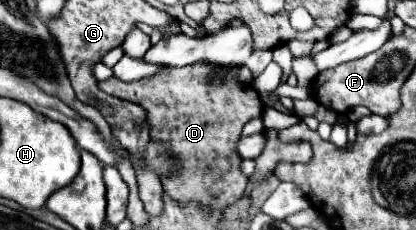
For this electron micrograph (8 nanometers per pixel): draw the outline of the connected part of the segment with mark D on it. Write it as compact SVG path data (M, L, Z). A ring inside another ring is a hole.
M171 68L171 70L155 74L149 80L139 80L131 84L111 78L105 82L99 82L99 88L103 88L103 92L107 94L113 94L113 96L119 96L123 100L131 100L143 106L147 112L147 120L151 124L151 136L157 140L169 140L173 152L181 156L185 172L175 180L163 180L163 190L179 202L203 202L213 210L221 210L241 200L249 184L249 178L241 172L243 158L237 154L237 144L241 138L243 124L255 116L261 116L263 102L255 98L255 90L249 84L239 84L233 78L229 78L227 84L219 88L207 86L207 78L213 72L215 68Z

